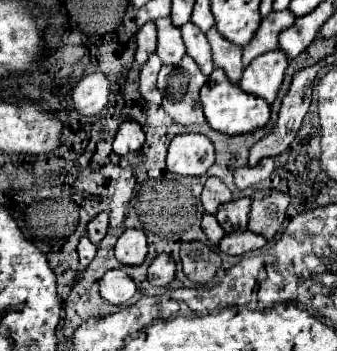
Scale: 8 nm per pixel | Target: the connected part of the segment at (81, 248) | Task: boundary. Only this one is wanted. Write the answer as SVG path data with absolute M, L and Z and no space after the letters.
M82 237L80 243L78 243L78 255L80 255L80 265L82 267L88 267L88 263L96 255L96 245L88 237Z

